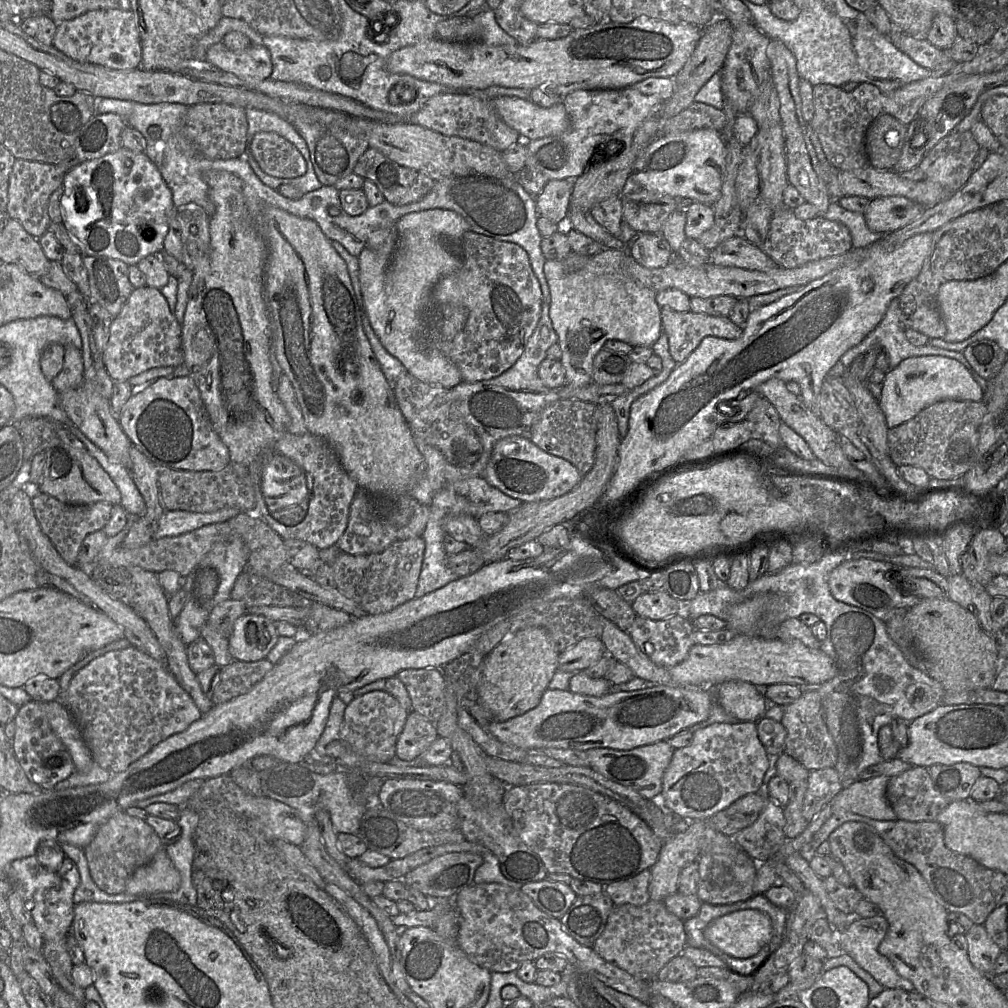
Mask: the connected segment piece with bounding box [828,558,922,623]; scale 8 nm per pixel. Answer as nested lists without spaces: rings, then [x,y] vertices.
[[[870,558],[845,560],[831,571],[828,584],[836,600],[865,610],[886,623],[897,610],[910,609],[922,599],[898,588],[901,581],[893,583],[892,577],[886,574],[887,571],[900,572],[903,568],[898,564]]]

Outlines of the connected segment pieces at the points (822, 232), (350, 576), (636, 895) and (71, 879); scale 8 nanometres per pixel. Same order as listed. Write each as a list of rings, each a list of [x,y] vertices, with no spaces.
[[[783,208],[773,213],[768,237],[760,249],[776,266],[795,268],[811,261],[843,254],[852,248],[850,232],[842,223],[825,216],[801,220],[793,215],[791,209]]]
[[[420,537],[397,540],[384,551],[369,555],[339,552],[332,562],[336,590],[356,602],[366,614],[388,612],[415,598],[425,541]]]
[[[646,869],[624,882],[604,886],[604,892],[612,899],[614,906],[623,904],[644,905],[650,901],[651,876],[651,870]]]
[[[54,840],[40,843],[37,853],[22,859],[16,859],[7,867],[7,880],[12,890],[25,901],[35,926],[44,940],[61,940],[71,933],[75,903],[73,894],[80,883],[76,864]]]

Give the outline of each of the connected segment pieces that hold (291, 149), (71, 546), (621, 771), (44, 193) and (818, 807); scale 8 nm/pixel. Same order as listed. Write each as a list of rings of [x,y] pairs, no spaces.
[[[275,132],[256,133],[249,140],[248,153],[273,177],[296,178],[307,171],[307,162],[298,149]]]
[[[31,492],[31,503],[42,532],[69,565],[76,565],[77,556],[85,537],[90,533],[101,531],[106,526],[114,506],[109,502],[95,502],[87,505],[66,504],[40,492]]]
[[[665,740],[639,746],[630,750],[612,748],[592,748],[586,750],[589,767],[606,778],[627,786],[642,797],[658,801],[663,788],[663,776],[668,768],[675,749]]]
[[[16,159],[13,164],[9,176],[6,212],[8,217],[18,221],[28,234],[38,240],[50,230],[52,223],[48,214],[49,198],[62,185],[64,175],[53,164],[25,159]]]
[[[835,768],[810,771],[802,810],[804,818],[811,822],[842,789],[839,774]]]

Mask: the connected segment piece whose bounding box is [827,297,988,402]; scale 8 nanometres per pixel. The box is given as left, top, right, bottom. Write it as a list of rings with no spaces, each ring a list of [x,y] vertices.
[[[898,297],[892,299],[887,310],[881,319],[881,321],[877,324],[877,326],[871,330],[858,344],[854,345],[850,349],[848,349],[843,356],[837,361],[837,363],[829,370],[827,374],[827,378],[836,378],[836,377],[844,377],[848,367],[854,361],[854,359],[863,354],[864,352],[874,348],[881,347],[881,350],[887,354],[889,369],[893,369],[897,367],[904,359],[913,357],[913,356],[924,356],[924,355],[939,355],[944,357],[953,358],[959,361],[971,374],[973,379],[978,383],[982,392],[983,392],[983,401],[985,402],[985,396],[988,389],[987,380],[980,377],[971,367],[970,363],[964,357],[962,352],[957,352],[953,350],[946,350],[943,348],[938,348],[930,345],[929,343],[924,346],[915,346],[908,341],[905,336],[905,328],[900,320],[900,309],[899,309],[899,300]]]

